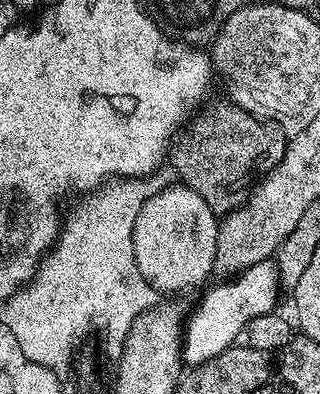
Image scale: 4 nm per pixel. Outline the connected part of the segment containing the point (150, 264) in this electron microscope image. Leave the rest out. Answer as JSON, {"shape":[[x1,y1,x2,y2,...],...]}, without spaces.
{"shape":[[174,183,166,187,158,188,153,196,148,197,135,219,135,231,133,242,135,243,135,263,139,267,139,275,147,279,147,283,158,294,181,293,184,289,191,289,201,284,214,270,217,260,217,226,218,214,203,203,203,195,191,191,191,187,180,183]]}

